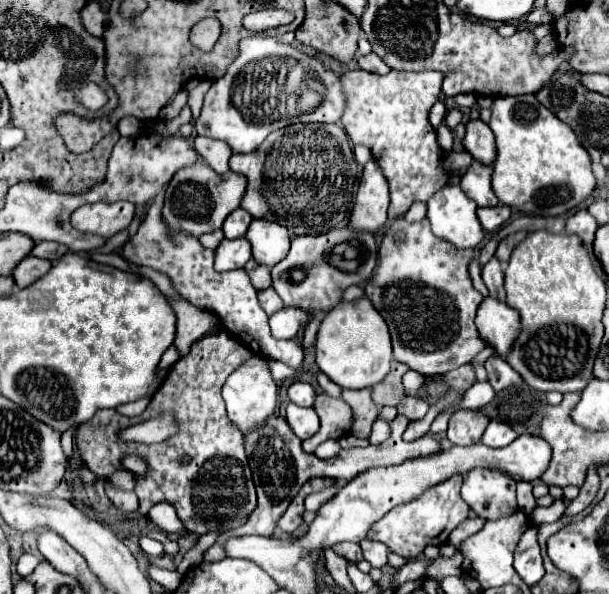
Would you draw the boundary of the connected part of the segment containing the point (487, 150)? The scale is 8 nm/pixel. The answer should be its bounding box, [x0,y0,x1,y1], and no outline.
[464,119,496,165]

